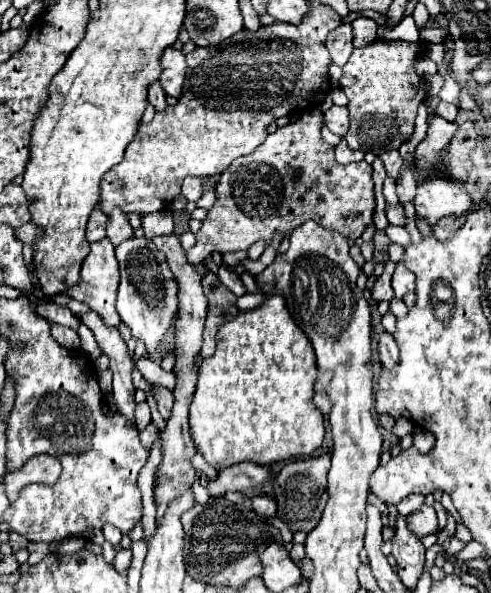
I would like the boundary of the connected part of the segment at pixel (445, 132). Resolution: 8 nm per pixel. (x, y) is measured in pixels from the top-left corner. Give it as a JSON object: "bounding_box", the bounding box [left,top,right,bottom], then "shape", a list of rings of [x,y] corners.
{"bounding_box":[415,116,457,165],"shape":[[[439,116],[428,120],[428,131],[425,139],[417,145],[415,157],[427,157],[429,165],[433,165],[441,155],[441,149],[449,145],[451,137],[457,130],[455,122],[449,122]]]}

